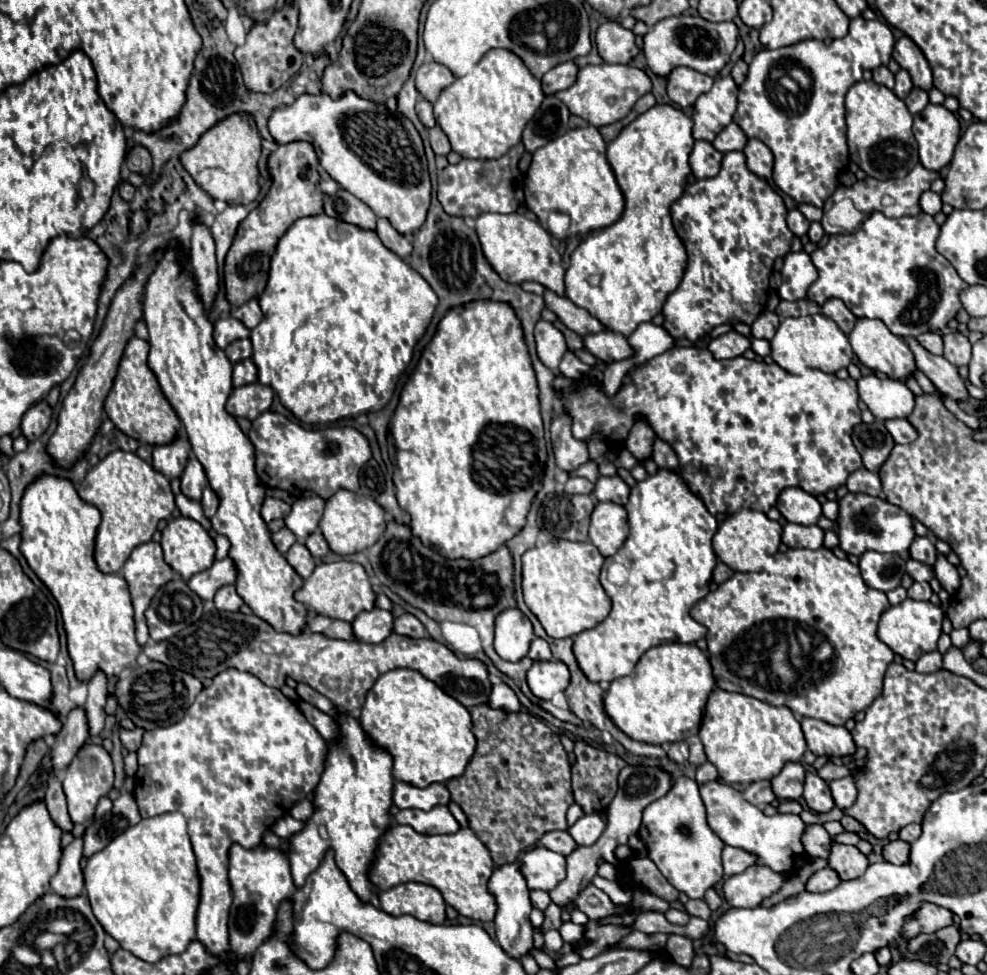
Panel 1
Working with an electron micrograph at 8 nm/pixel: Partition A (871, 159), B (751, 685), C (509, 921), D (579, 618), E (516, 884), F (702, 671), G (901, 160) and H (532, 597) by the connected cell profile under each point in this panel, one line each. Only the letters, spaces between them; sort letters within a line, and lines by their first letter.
A G
B
C E
D H
F

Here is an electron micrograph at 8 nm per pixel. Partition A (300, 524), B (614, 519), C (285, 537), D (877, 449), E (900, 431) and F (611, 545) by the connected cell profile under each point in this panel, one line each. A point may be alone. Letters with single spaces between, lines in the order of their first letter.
A
B F
C
D
E

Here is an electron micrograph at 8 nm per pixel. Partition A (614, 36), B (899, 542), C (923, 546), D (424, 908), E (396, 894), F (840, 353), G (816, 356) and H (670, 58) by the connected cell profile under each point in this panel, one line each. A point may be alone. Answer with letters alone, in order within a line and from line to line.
A
B
C
D E
F G
H

